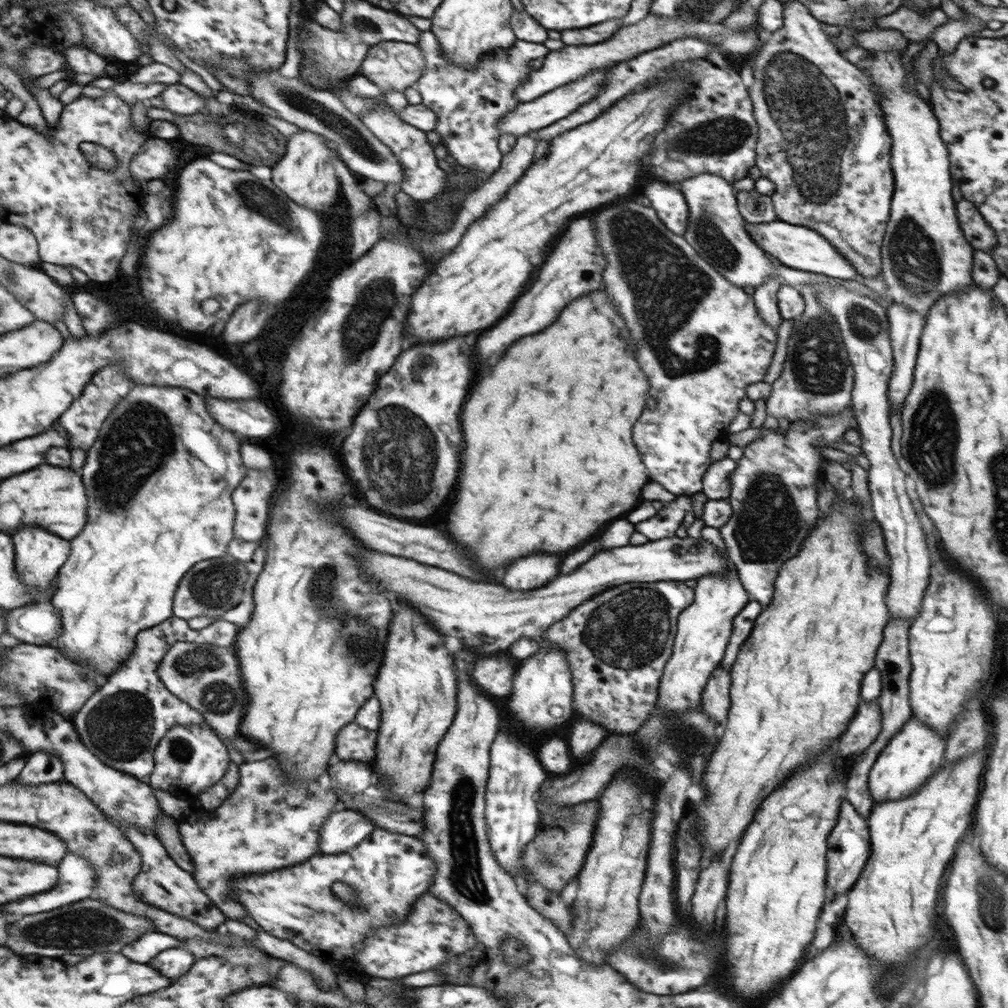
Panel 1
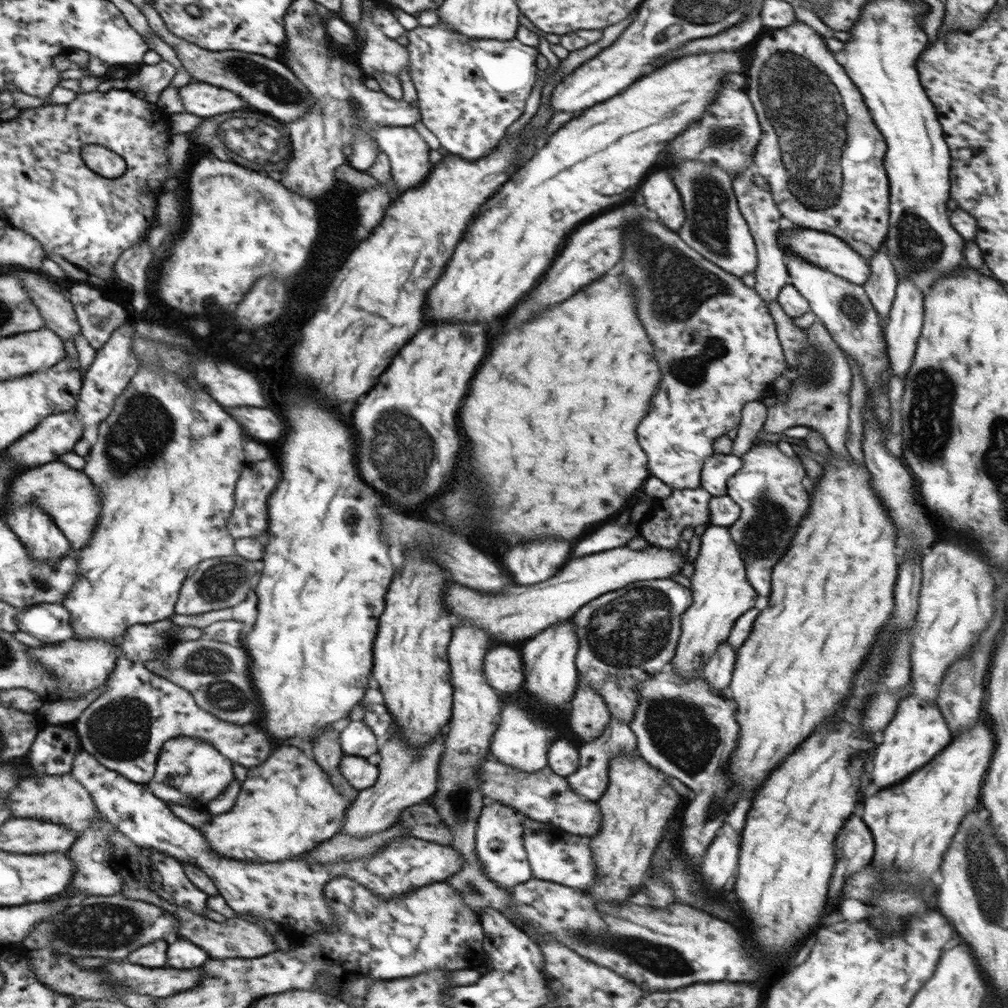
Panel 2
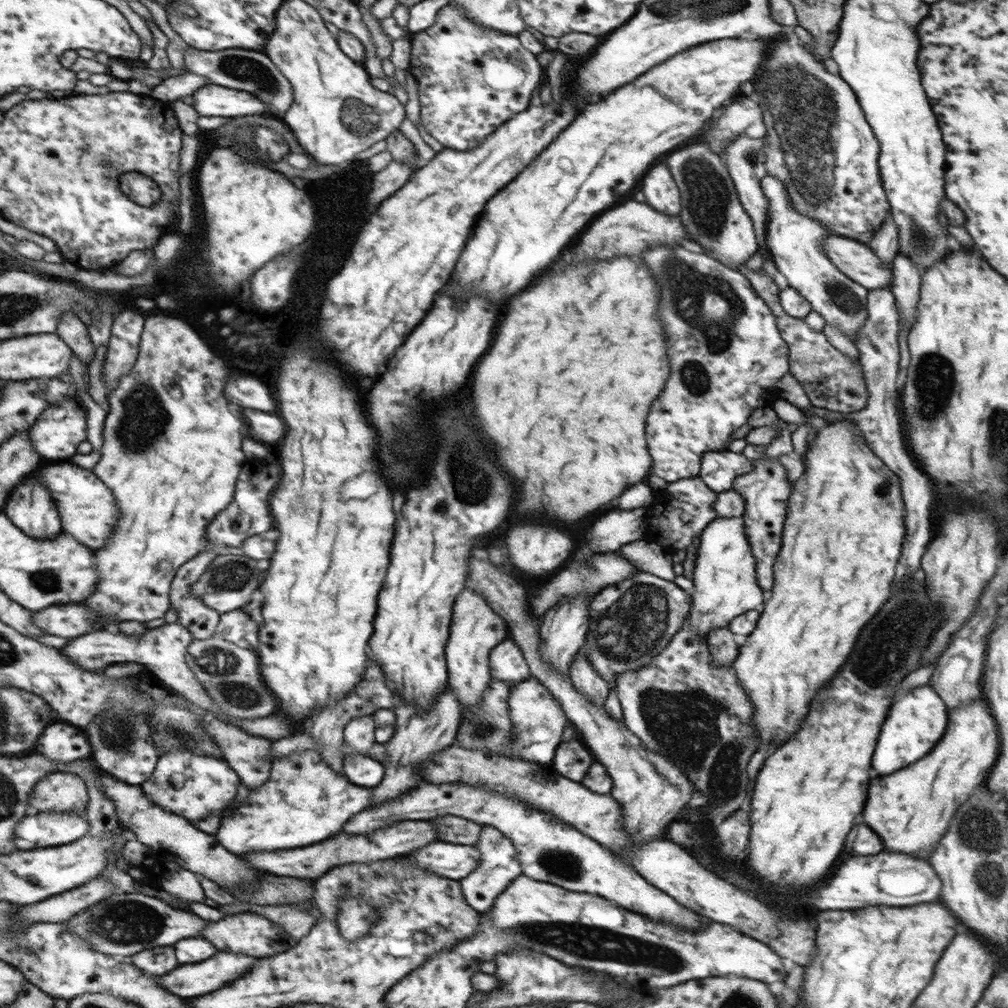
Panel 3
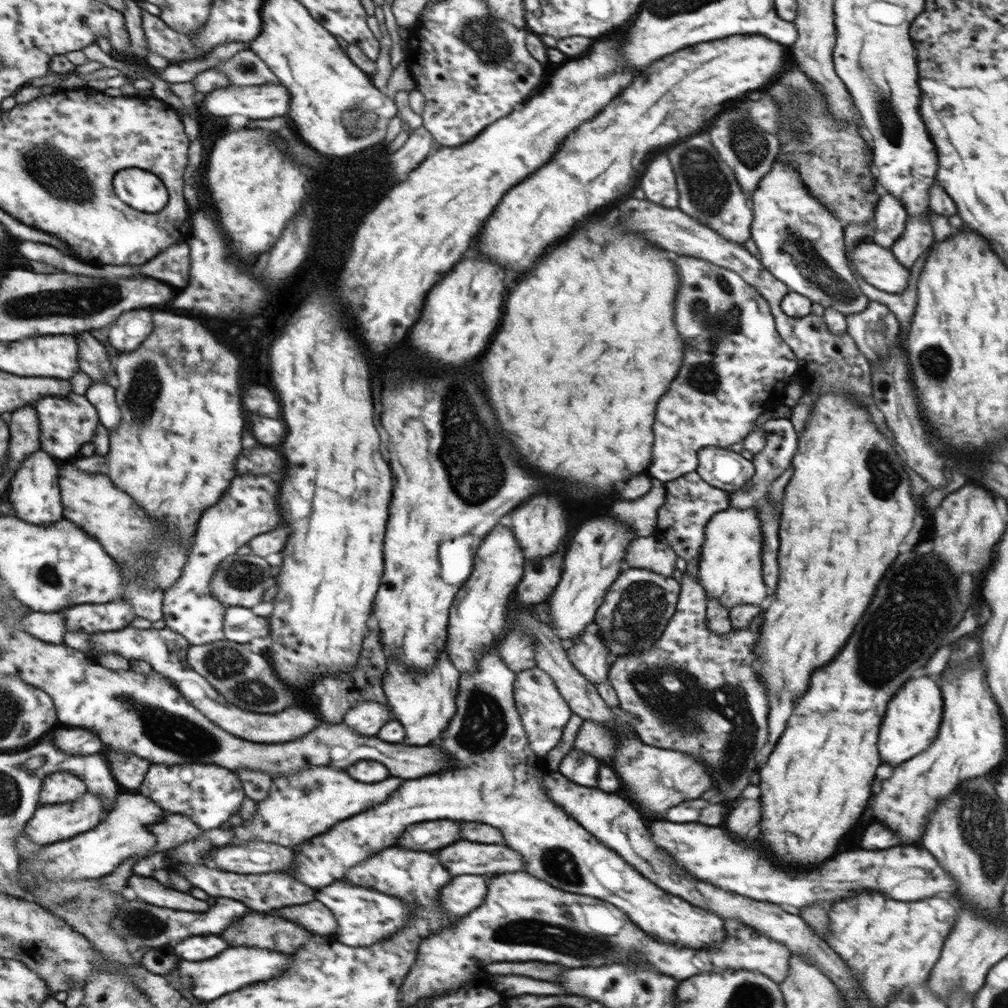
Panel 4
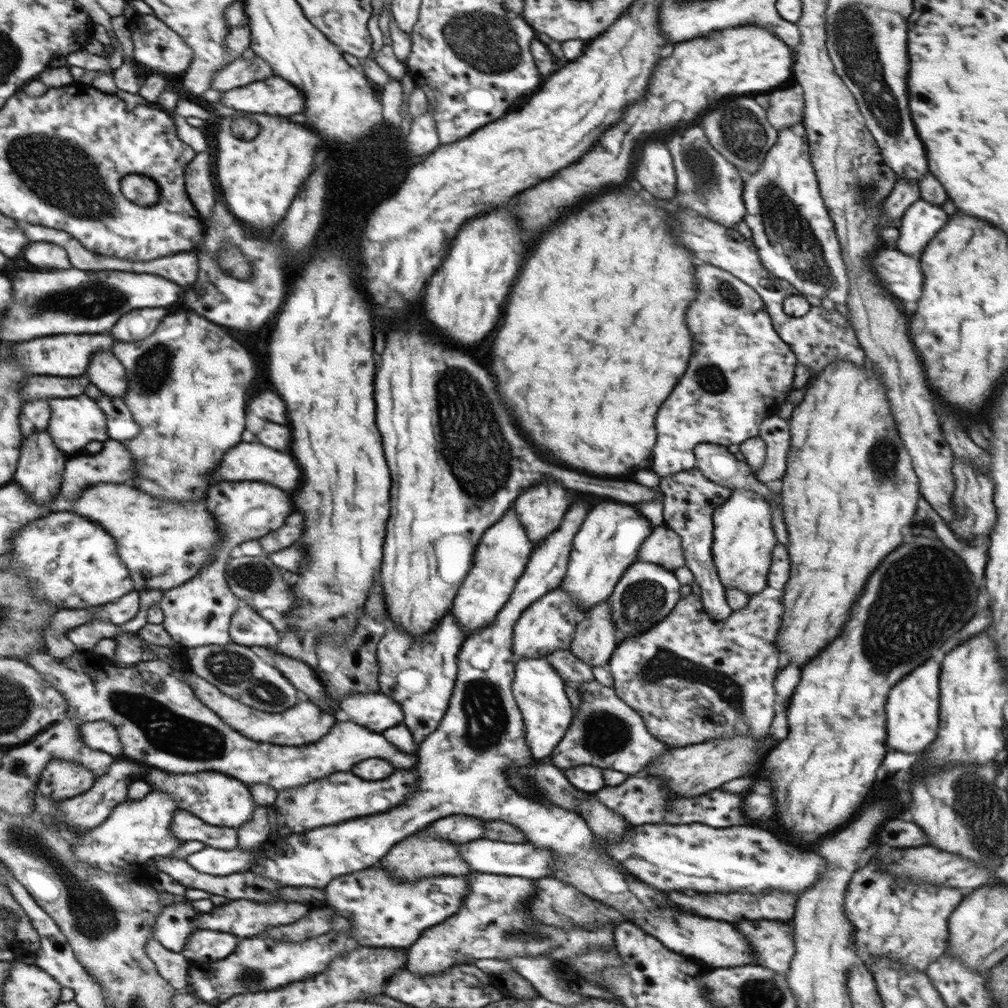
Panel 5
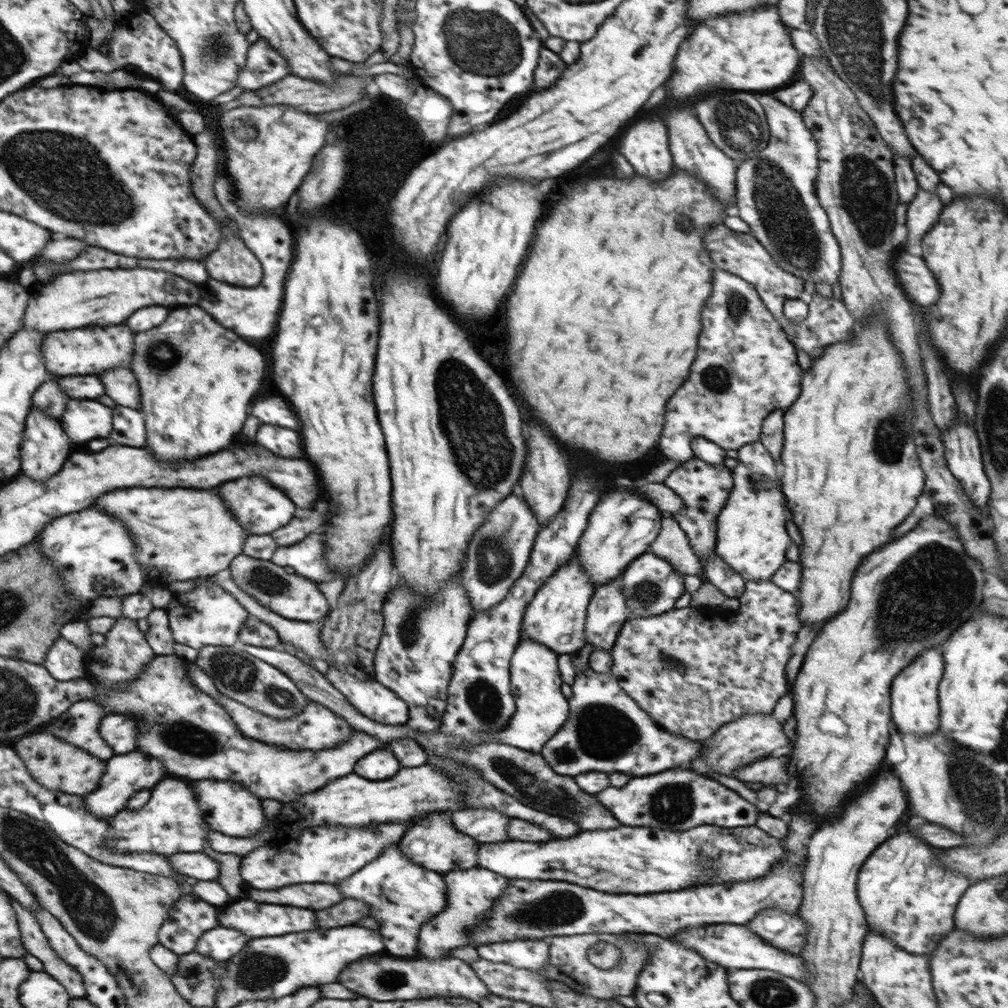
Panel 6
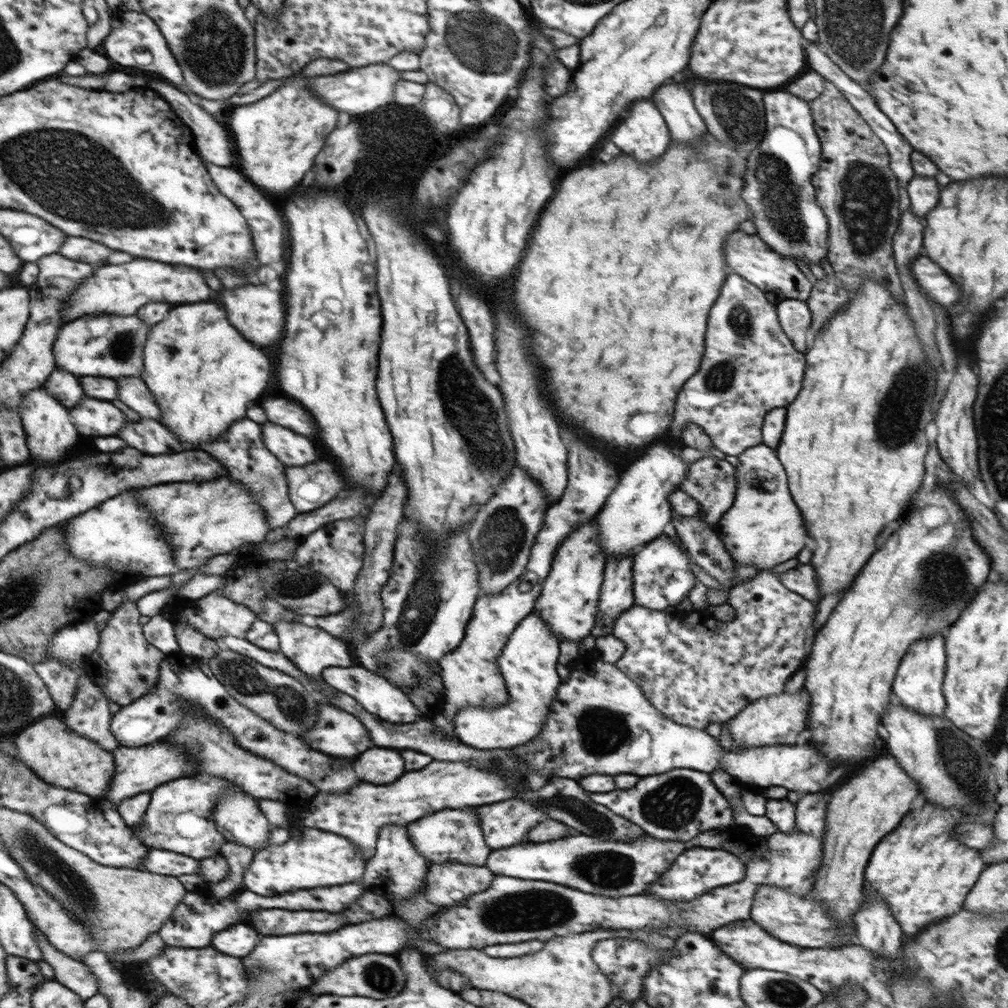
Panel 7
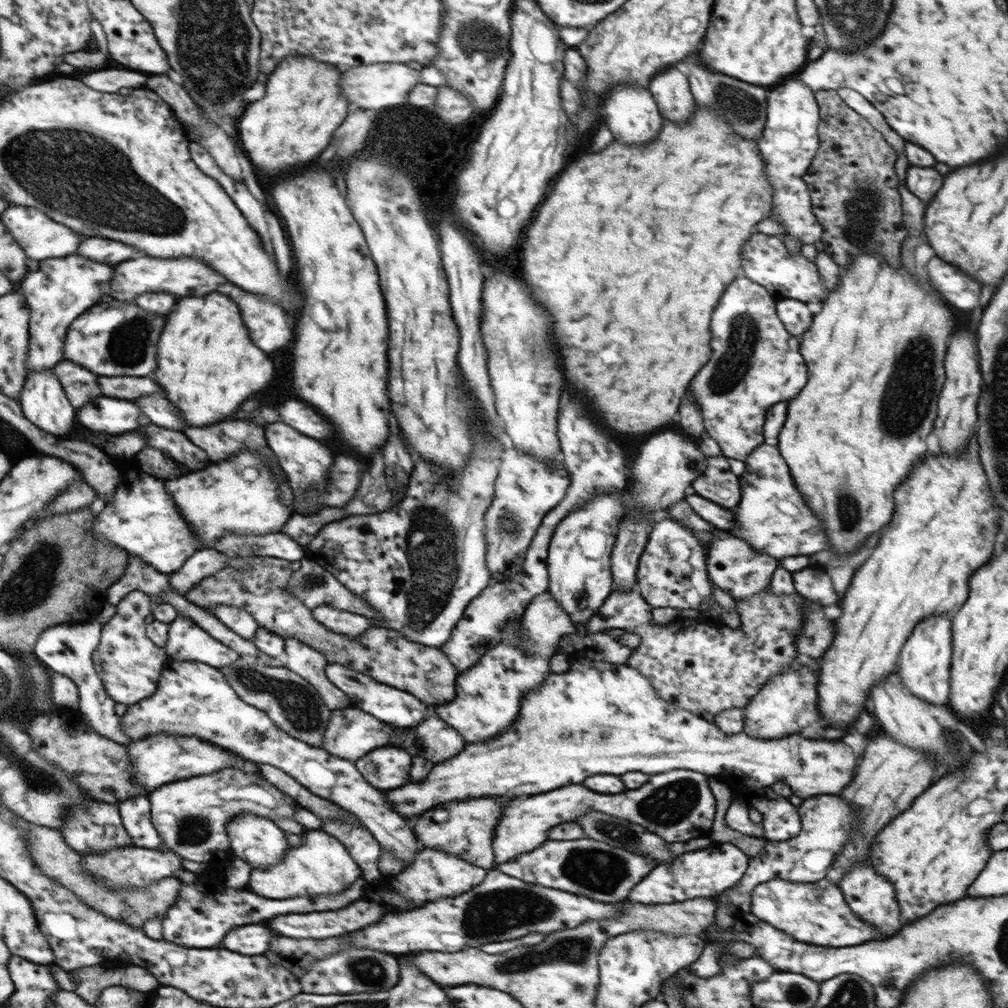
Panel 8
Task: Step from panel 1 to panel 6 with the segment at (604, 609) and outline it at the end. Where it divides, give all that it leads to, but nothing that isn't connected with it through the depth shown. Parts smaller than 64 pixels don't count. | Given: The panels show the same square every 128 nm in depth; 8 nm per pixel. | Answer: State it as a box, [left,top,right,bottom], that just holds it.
[622,551,686,620]

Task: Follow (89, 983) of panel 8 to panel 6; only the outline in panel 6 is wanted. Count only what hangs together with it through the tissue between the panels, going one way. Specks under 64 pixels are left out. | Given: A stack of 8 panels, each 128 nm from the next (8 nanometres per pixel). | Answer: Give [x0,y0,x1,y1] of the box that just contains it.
[11,899,86,998]

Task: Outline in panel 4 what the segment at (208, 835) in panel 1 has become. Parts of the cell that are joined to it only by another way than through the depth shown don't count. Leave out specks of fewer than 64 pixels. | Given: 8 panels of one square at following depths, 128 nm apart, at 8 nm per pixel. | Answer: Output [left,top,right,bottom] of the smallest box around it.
[230,766,402,846]

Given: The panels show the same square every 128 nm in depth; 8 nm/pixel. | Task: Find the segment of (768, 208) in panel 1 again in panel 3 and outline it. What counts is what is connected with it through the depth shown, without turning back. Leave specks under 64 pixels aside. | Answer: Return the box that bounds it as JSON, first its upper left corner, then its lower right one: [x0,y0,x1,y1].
[722,135,778,280]

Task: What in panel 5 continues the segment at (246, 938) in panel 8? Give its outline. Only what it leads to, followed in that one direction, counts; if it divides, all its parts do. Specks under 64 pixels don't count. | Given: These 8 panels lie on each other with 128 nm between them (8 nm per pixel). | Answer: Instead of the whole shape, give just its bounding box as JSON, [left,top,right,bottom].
[182,930,238,963]

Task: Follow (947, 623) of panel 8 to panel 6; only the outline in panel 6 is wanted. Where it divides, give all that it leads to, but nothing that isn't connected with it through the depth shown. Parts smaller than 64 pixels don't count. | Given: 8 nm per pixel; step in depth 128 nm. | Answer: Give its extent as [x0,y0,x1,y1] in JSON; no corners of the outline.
[890,647,944,735]

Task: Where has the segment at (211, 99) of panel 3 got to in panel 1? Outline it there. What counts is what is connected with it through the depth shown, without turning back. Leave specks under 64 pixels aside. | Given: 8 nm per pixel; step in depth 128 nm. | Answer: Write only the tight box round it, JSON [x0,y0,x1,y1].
[160,84,206,115]

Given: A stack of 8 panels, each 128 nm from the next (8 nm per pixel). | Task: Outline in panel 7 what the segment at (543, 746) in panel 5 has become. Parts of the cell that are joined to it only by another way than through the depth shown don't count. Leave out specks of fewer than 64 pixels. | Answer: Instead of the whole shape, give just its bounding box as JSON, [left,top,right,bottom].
[454,612,562,750]

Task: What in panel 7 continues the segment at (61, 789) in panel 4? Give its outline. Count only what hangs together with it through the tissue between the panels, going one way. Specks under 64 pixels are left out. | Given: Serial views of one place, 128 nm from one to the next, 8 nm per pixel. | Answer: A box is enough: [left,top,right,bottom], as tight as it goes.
[15,715,118,799]

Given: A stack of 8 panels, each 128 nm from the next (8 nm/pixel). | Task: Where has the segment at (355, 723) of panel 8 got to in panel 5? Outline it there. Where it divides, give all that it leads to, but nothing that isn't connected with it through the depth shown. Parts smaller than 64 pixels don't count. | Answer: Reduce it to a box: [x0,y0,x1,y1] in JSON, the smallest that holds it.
[188,671,338,746]

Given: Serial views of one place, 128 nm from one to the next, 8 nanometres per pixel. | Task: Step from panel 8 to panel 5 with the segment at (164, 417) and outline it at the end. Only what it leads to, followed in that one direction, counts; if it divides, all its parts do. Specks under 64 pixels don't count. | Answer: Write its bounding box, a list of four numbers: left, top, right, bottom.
[85,351,128,399]

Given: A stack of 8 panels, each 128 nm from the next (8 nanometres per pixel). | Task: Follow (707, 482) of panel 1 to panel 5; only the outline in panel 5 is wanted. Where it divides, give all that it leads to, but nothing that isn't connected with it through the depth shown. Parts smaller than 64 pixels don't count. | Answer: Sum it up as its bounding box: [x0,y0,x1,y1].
[694,443,783,515]

